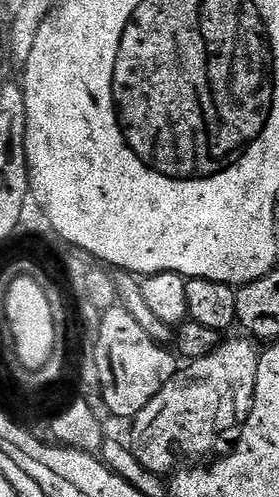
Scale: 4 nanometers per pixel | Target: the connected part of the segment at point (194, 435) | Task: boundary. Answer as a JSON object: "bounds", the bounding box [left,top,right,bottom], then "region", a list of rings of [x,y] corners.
{"bounds":[129,338,260,477],"region":[[[224,338],[213,353],[190,360],[184,371],[176,370],[169,385],[135,415],[129,446],[147,471],[163,477],[188,461],[206,460],[206,455],[216,454],[215,446],[223,435],[231,430],[232,434],[245,422],[255,396],[260,352],[255,351],[256,344],[250,338],[242,338]]]}

